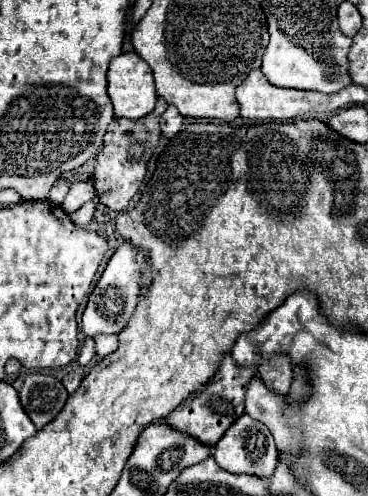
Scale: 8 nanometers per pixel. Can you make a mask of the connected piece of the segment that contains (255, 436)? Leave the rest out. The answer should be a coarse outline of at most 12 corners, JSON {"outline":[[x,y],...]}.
{"outline":[[244,413],[216,443],[228,473],[268,479],[276,469],[272,433]]}

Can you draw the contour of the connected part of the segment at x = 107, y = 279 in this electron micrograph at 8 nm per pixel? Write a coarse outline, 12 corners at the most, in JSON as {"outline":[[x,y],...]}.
{"outline":[[122,243],[82,313],[86,337],[120,333],[148,283],[140,253]]}

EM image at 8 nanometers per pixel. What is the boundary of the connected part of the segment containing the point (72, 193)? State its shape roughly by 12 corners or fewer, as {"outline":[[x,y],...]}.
{"outline":[[72,183],[62,207],[66,213],[76,211],[92,201],[92,183]]}

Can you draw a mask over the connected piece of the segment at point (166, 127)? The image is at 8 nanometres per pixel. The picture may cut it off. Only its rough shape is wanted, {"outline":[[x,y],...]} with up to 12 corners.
{"outline":[[168,105],[160,117],[162,135],[174,137],[184,117],[178,107]]}

